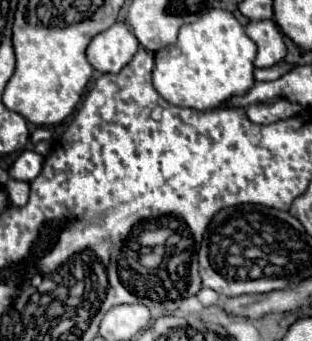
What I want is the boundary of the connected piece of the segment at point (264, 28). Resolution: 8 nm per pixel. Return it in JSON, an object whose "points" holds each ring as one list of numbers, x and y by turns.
{"points":[[272,19,250,21,246,27,246,35,258,47,254,67,274,67,276,63,280,63,286,57,284,35,278,31]]}

